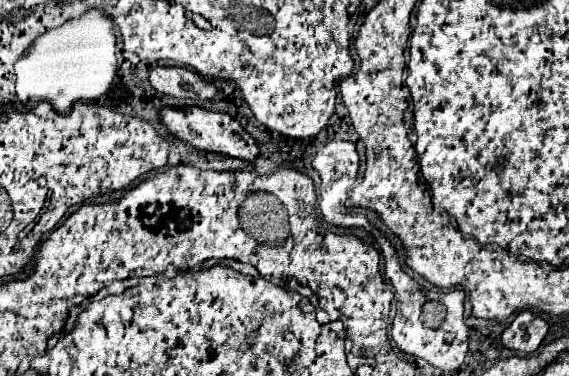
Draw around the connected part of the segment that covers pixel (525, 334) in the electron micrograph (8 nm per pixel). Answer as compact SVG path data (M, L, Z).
M523 311L515 317L515 321L503 331L501 341L507 349L523 351L523 353L533 353L541 345L549 331L549 325L535 317L529 311Z

